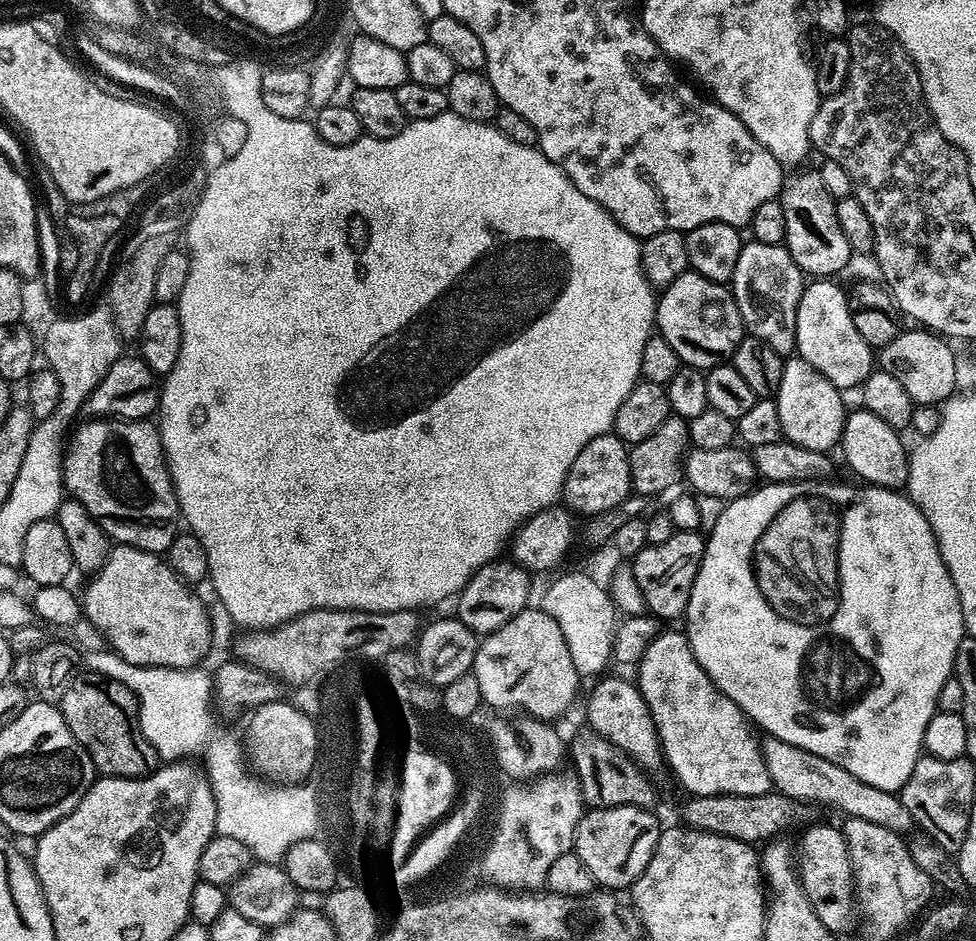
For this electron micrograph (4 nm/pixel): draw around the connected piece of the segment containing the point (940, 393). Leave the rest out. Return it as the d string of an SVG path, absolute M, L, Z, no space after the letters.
M931 330L901 331L890 346L879 349L878 364L883 372L898 378L898 383L910 394L913 405L943 405L957 391L953 345Z

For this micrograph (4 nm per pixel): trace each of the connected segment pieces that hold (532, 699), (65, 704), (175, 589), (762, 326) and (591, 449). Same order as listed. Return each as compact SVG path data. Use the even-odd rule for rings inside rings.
M536 606L525 608L479 641L471 675L478 678L480 698L485 705L499 710L525 708L525 713L545 722L555 721L555 716L571 706L576 687L582 683L558 622Z
M88 670L85 676L73 675L58 707L70 734L90 754L100 776L120 776L123 780L143 778L157 767L154 746L142 734L136 696L127 686L109 676Z
M121 547L119 550L109 551L108 561L106 561L100 571L91 577L92 585L82 592L82 612L88 620L108 639L107 647L116 652L126 662L137 664L143 668L187 668L195 669L201 663L204 655L211 648L212 640L212 621L210 619L209 609L198 599L195 591L189 585L185 584L179 576L174 574L174 570L157 553L144 552L140 548Z
M745 243L738 254L738 266L734 266L730 287L745 329L780 356L793 355L796 352L798 302L806 287L806 276L787 247L784 244Z
M605 434L586 442L586 446L582 446L582 454L574 458L574 466L570 466L566 474L562 493L563 507L573 513L585 512L585 517L591 518L623 504L633 491L629 451L629 445L614 434Z

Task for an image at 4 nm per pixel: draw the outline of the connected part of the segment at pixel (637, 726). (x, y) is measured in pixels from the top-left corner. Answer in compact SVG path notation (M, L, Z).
M616 676L602 681L588 700L587 727L614 742L614 746L621 748L631 760L635 760L645 770L652 770L656 763L661 763L662 749L656 723L652 720L644 695L633 681L631 684L630 681L619 680Z

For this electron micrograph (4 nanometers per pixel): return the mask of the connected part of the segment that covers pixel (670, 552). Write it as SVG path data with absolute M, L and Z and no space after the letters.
M699 531L676 532L666 542L649 544L631 561L630 567L634 578L638 578L638 590L642 590L645 609L651 615L667 622L687 613L690 590L704 562L705 543L705 537Z

